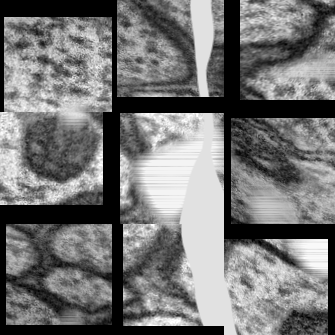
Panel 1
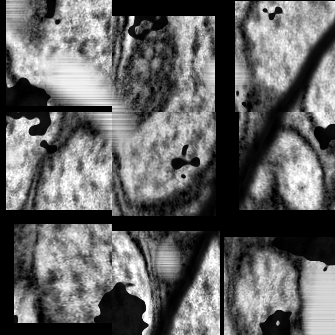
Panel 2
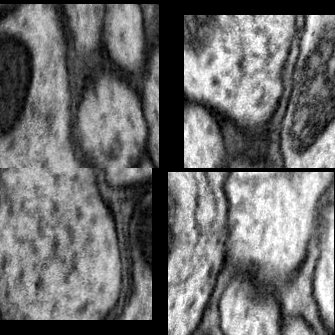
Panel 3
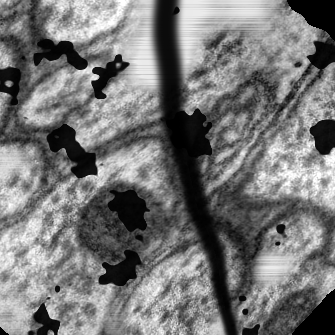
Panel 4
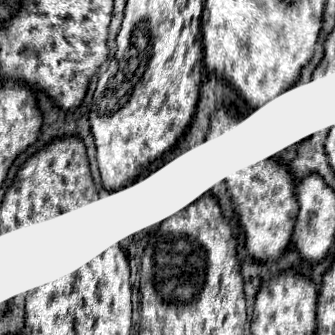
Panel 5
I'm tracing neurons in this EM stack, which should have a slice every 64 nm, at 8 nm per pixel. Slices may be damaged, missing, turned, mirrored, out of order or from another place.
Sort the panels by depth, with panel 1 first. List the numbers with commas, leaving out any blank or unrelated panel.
1, 5, 4, 3, 2

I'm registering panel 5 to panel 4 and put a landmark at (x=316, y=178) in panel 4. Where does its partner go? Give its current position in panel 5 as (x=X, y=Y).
(x=31, y=51)

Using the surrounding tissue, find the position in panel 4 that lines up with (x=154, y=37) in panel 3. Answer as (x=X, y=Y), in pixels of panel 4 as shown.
(x=29, y=77)

